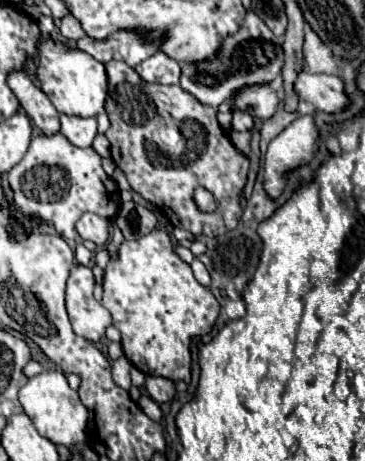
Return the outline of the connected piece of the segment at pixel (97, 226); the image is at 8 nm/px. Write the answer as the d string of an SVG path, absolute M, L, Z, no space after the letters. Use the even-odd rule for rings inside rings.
M83 213L75 229L81 235L81 239L89 239L97 245L105 245L109 239L109 221L95 213Z

